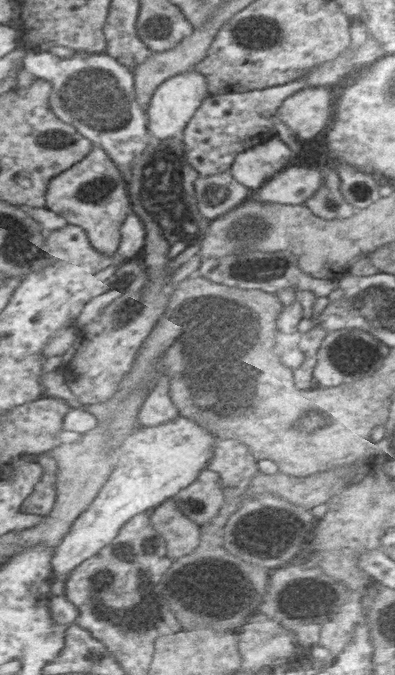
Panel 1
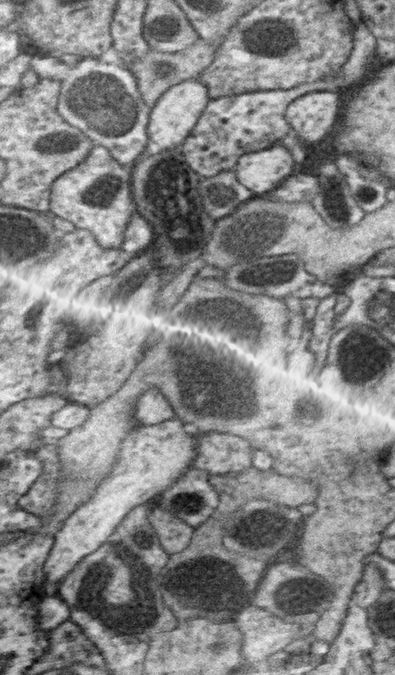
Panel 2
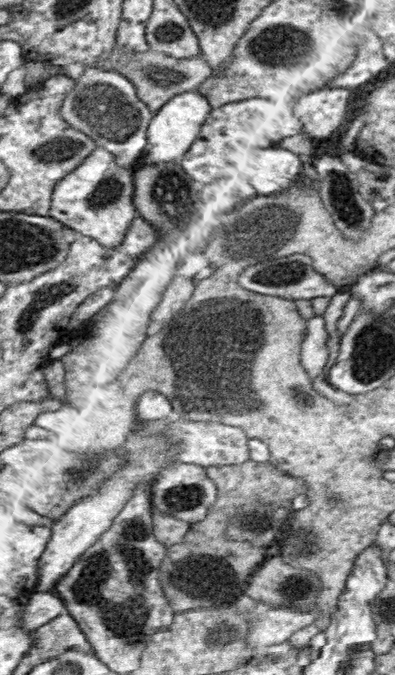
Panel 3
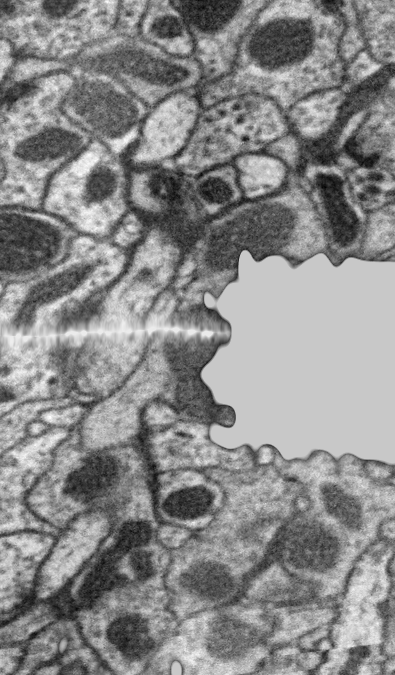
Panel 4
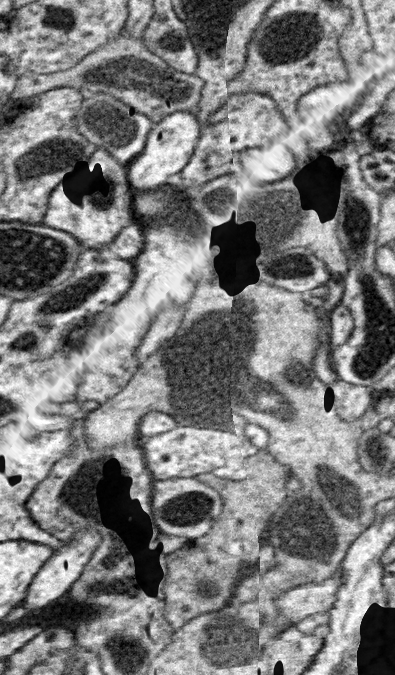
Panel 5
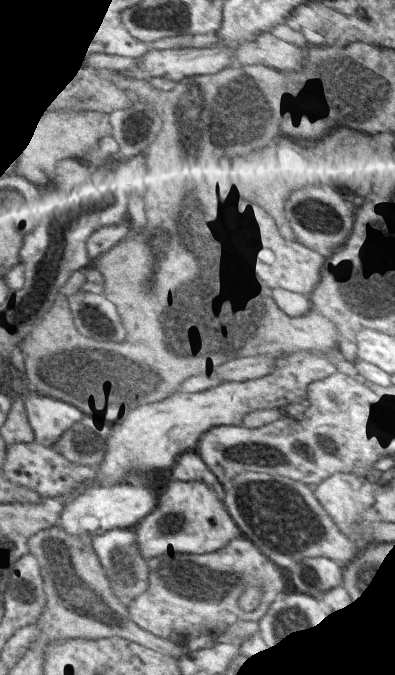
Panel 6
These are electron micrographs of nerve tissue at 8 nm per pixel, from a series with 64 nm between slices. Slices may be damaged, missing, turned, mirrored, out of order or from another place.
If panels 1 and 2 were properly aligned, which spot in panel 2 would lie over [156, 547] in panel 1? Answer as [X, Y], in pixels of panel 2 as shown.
[150, 544]

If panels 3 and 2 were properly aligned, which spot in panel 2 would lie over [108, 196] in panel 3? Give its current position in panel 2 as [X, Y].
[106, 189]

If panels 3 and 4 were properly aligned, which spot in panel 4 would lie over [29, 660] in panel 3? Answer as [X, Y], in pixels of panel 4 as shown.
[33, 664]

